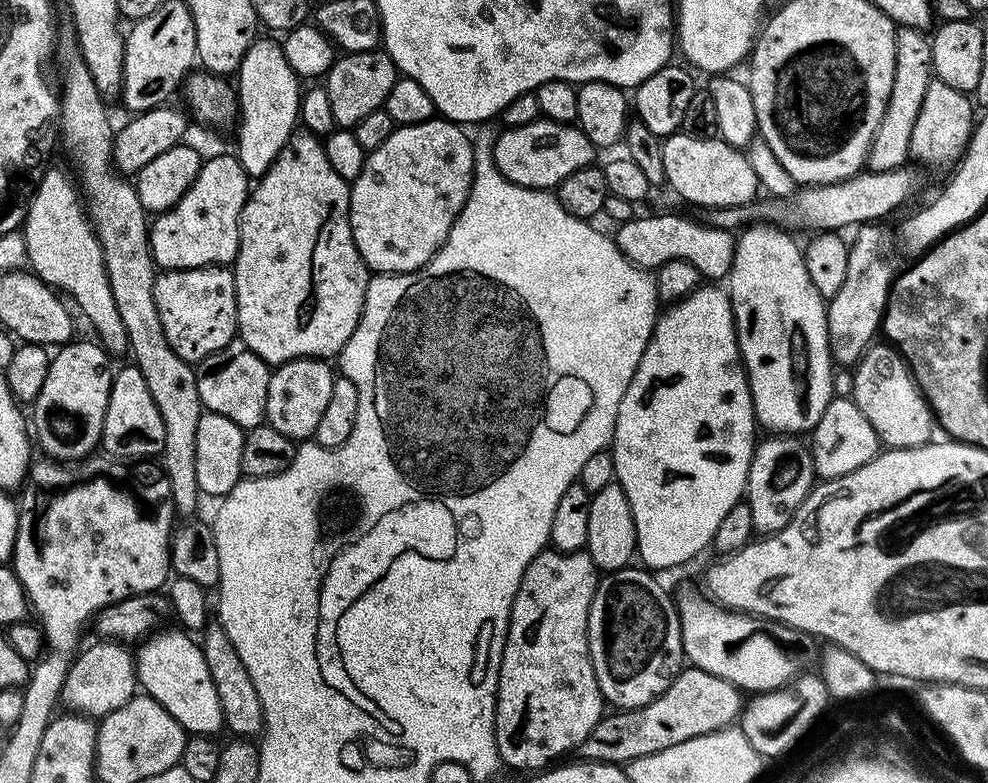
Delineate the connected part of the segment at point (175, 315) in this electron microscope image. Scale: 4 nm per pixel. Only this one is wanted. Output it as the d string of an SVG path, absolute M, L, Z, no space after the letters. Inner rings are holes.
M228 266L161 271L154 282L154 306L158 306L158 318L162 318L166 342L170 342L178 358L193 366L222 350L238 332L236 277Z

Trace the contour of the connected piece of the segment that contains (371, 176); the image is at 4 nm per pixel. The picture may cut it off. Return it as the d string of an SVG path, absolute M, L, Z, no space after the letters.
M443 118L397 126L378 150L365 155L362 174L351 181L348 194L350 230L365 268L376 274L417 272L446 242L472 188L474 144L464 132L461 125Z

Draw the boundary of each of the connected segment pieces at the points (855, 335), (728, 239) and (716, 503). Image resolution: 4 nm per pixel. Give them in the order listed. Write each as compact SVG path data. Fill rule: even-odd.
M873 222L863 225L855 233L856 241L854 239L851 241L848 250L850 266L846 270L846 282L842 282L838 294L834 294L834 298L826 304L828 349L832 351L833 361L840 366L855 365L869 351L870 345L877 339L876 332L878 336L884 323L888 289L891 288L894 279L891 264L894 232L893 229L891 232L890 229L883 228L884 226L883 223ZM868 343L870 343L869 348Z
M640 216L637 220L626 221L614 232L614 239L620 253L639 268L655 270L671 260L688 260L700 271L705 281L720 282L732 268L736 236L727 228L713 228L704 224L687 220L684 216Z
M701 286L683 300L677 300L659 313L652 331L650 342L638 362L638 370L634 370L634 378L630 386L626 386L626 394L622 394L622 402L618 406L616 429L612 435L610 451L616 467L615 483L626 494L630 502L630 510L634 514L636 527L636 551L638 560L645 569L672 568L675 564L684 564L691 556L696 556L705 547L711 545L714 530L722 522L722 518L730 511L730 506L741 503L744 487L748 481L748 471L752 454L758 443L758 425L756 412L752 408L752 392L748 389L748 378L744 370L744 362L740 359L740 347L736 341L736 320L732 317L732 300L727 291L720 286Z

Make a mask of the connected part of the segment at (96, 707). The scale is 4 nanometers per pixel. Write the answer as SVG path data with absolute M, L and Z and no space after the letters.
M101 639L100 644L92 644L84 653L73 659L72 665L68 668L66 682L60 691L60 698L63 707L76 714L87 714L92 718L103 718L109 716L114 710L126 706L126 702L131 700L138 692L138 681L136 678L136 662L131 651L127 652L123 643L114 640Z

